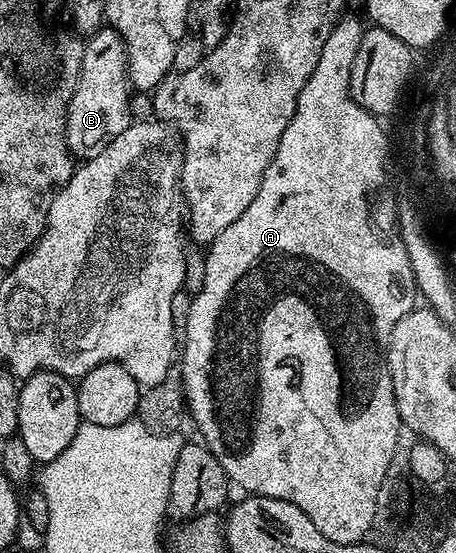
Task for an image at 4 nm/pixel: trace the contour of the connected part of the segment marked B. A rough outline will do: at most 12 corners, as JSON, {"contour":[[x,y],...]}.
{"contour":[[115,30],[86,39],[67,105],[76,159],[131,126],[128,57]]}

